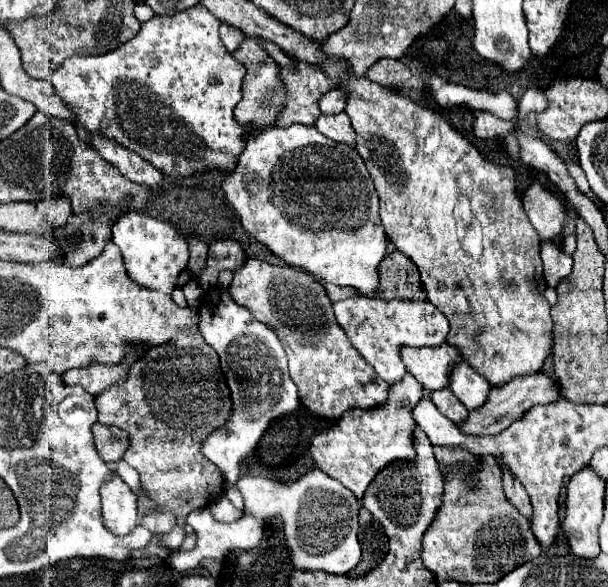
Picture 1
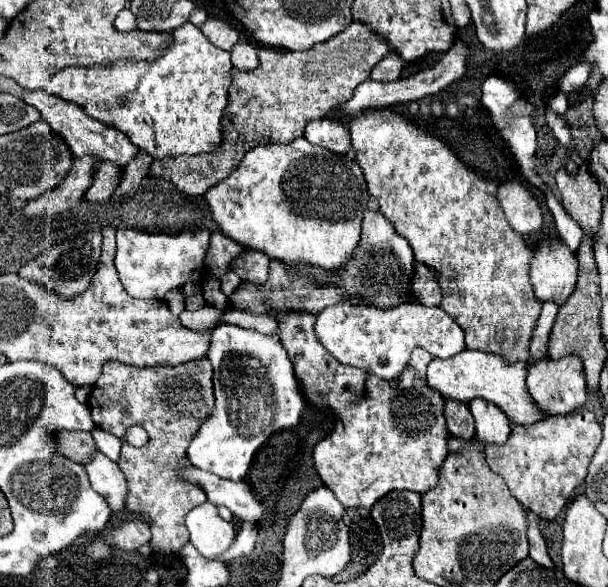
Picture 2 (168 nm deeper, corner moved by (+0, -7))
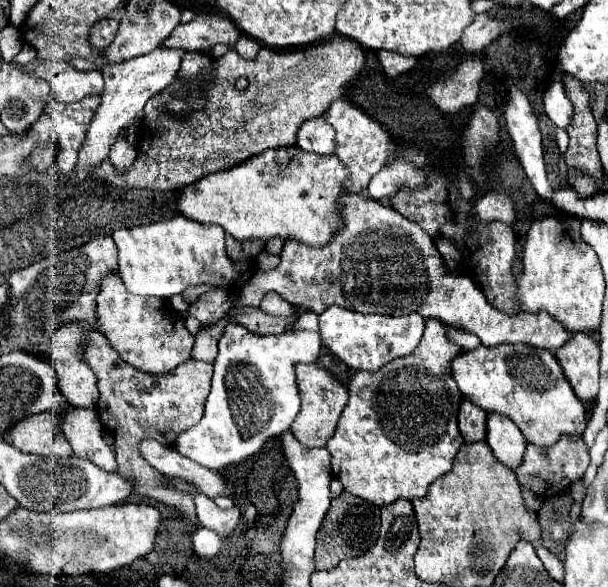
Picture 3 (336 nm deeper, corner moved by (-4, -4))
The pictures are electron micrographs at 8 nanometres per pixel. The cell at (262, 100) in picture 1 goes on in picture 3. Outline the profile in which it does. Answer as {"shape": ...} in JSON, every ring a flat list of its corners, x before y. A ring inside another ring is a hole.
{"shape":[[243,34,243,36,237,40,235,50,237,50,237,54,243,56,243,58,255,58,257,52,261,50,261,44,259,44,257,40,253,40,251,36,245,36,245,34]]}

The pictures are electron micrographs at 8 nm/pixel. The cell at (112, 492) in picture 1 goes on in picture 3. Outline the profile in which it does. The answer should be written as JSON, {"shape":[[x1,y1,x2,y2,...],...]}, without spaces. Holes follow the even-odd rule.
{"shape":[[71,406,61,414,61,428,77,458,85,458,105,472,117,472,115,452,103,442,103,424,93,408]]}

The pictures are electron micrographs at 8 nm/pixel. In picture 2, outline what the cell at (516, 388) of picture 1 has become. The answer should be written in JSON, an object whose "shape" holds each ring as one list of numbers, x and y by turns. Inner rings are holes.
{"shape":[[567,355,557,361,553,359,543,359,537,361,529,367,527,375,527,389,533,397,535,403,539,403,541,409,549,411,551,415,567,415,577,409,581,409,587,403,587,381,585,381,585,371,583,371,583,361,579,357]]}

